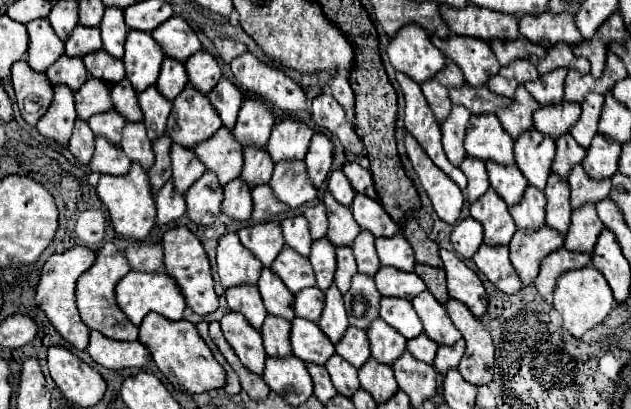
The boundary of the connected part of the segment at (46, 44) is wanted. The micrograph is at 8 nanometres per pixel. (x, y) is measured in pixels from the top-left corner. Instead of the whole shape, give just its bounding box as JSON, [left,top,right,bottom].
[26,18,64,72]

